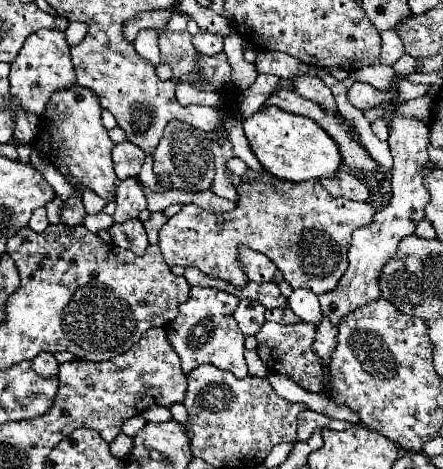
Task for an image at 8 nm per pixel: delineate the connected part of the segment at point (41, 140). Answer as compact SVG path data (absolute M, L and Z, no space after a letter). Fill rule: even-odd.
M79 84L55 92L47 104L45 114L39 120L37 146L43 156L65 176L75 178L83 186L91 188L103 198L115 198L115 172L111 162L113 140L107 134L107 128L101 122L101 104L97 96Z

